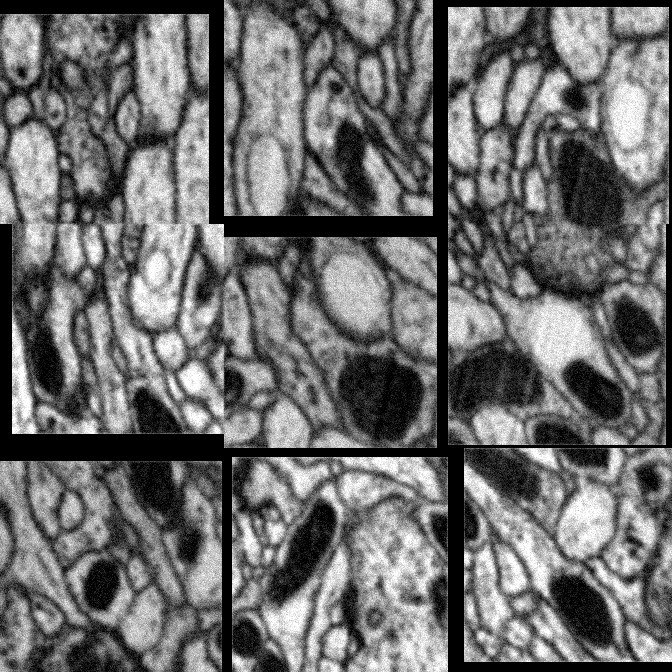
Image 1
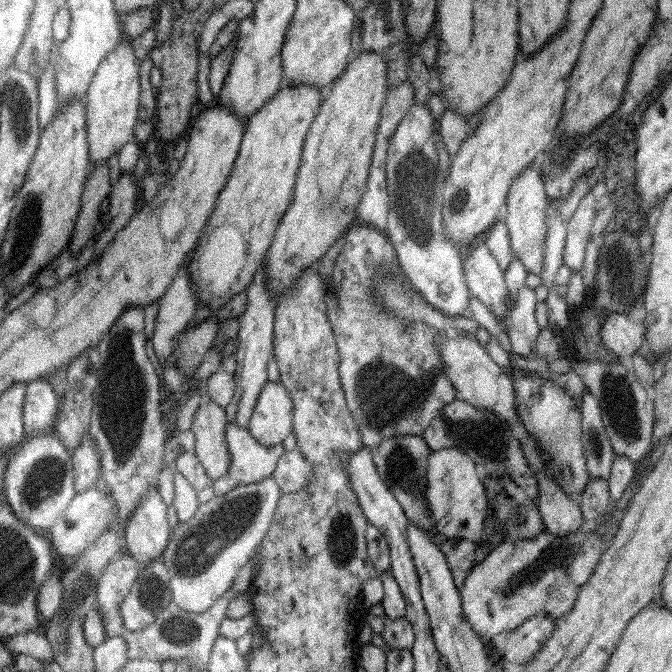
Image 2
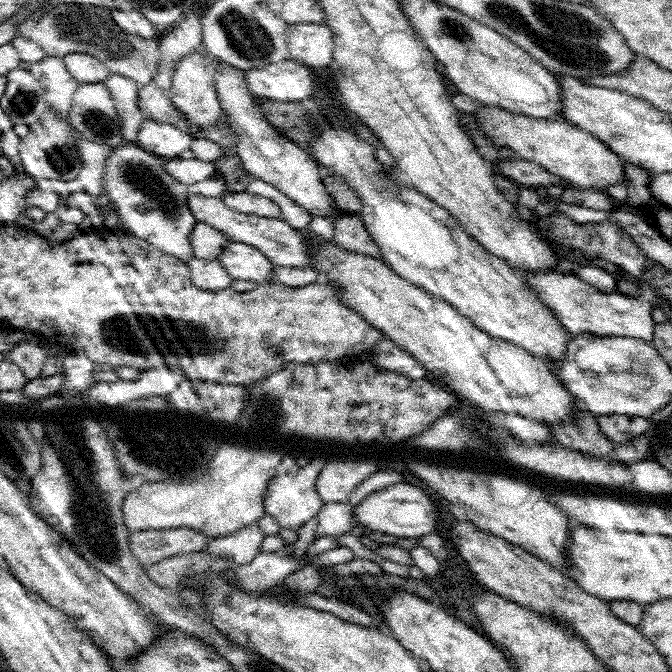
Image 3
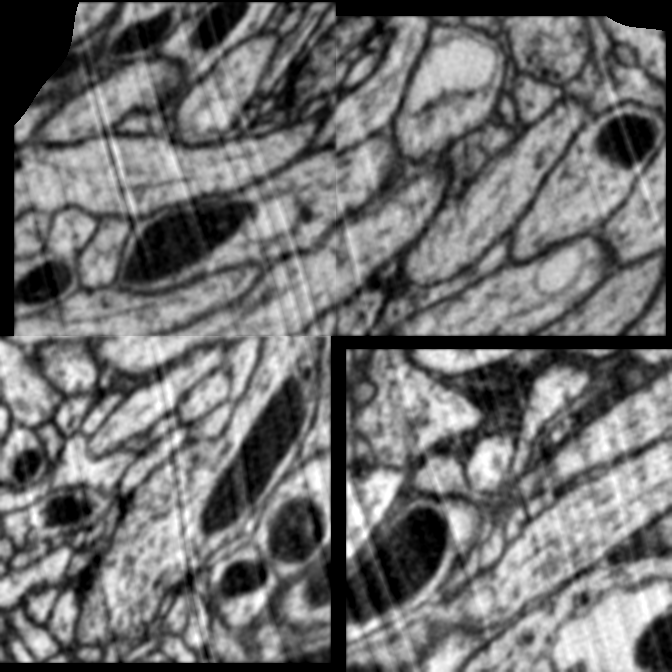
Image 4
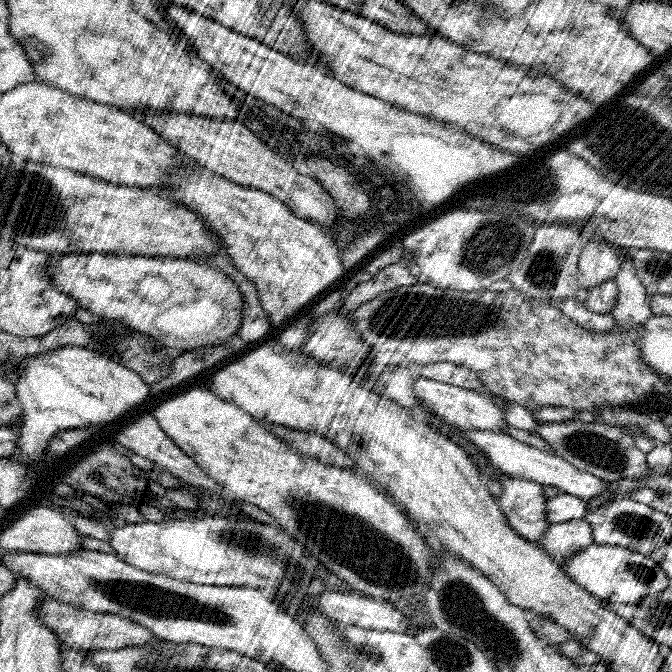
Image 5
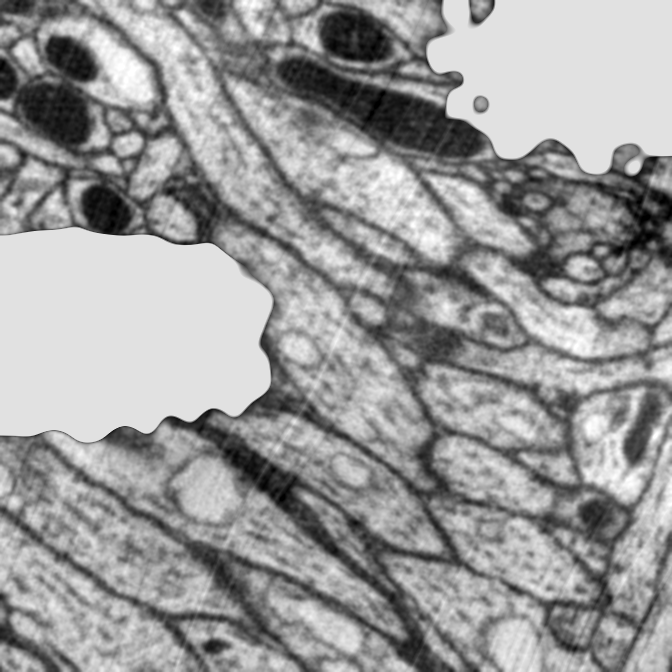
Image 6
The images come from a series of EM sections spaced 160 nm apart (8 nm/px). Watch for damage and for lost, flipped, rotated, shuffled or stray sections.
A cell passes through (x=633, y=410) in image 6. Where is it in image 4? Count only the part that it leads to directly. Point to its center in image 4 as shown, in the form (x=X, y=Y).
(x=530, y=97)

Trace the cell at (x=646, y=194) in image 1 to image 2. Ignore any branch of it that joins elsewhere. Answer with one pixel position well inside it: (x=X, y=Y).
(x=621, y=279)

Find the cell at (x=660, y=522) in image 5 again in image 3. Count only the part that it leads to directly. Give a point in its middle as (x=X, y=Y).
(x=92, y=113)

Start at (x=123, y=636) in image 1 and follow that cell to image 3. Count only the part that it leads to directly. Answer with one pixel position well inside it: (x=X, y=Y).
(x=194, y=88)

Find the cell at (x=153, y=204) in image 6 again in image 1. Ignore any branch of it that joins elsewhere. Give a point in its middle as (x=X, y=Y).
(x=287, y=428)

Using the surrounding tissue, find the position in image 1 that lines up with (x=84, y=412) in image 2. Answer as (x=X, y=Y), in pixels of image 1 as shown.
(x=118, y=500)

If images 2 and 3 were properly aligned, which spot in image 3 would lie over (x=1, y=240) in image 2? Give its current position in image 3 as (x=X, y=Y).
(x=481, y=26)

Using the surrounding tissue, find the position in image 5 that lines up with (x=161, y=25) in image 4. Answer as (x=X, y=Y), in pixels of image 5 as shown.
(x=154, y=639)

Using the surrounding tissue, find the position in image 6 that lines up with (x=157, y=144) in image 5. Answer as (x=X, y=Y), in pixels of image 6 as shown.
(x=488, y=559)

